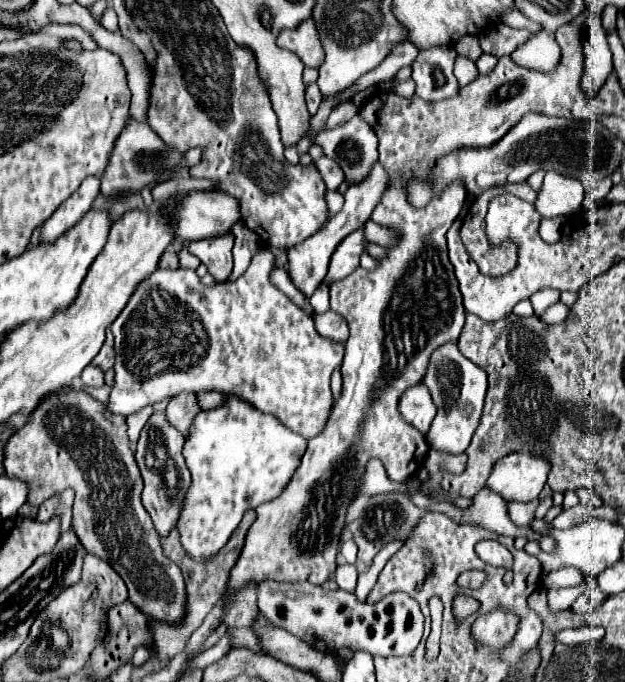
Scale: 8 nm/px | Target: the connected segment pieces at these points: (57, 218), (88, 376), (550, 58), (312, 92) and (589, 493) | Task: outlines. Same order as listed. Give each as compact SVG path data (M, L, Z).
M85 178L85 182L79 186L79 190L67 198L49 220L41 226L39 234L39 244L45 242L55 242L61 234L65 234L69 228L73 228L83 214L91 208L93 200L97 198L99 192L99 178Z
M89 364L89 366L85 366L85 370L81 374L81 380L83 380L85 386L99 388L99 386L103 386L103 370L93 366L93 364Z
M537 32L529 38L529 42L521 44L513 54L513 62L517 62L519 66L525 68L533 68L533 70L553 70L559 62L561 50L559 44L555 42L555 38L547 32Z
M309 84L307 90L305 90L305 102L307 102L309 114L315 114L315 112L317 112L321 100L323 100L323 96L321 96L321 92L317 90L317 84Z
M579 488L575 492L581 503L592 503L596 508L603 505L601 498L593 490Z

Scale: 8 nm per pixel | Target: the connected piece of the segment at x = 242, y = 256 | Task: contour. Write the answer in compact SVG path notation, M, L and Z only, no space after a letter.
M237 222L237 226L233 226L233 234L235 234L235 248L233 248L235 266L227 278L231 282L247 270L251 256L257 252L257 234L253 234L243 222Z

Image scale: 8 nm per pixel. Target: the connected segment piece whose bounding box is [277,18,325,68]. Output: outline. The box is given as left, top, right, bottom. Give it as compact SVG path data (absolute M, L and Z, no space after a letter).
M313 18L301 22L301 26L293 30L281 30L281 34L277 36L277 46L299 54L305 66L319 68L325 60L325 52L317 34L317 26L313 26Z

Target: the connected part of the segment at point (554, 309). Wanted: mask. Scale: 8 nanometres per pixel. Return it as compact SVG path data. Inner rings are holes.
M557 302L545 310L541 320L547 324L561 324L561 322L565 322L567 316L569 316L569 306L565 306L563 302Z

